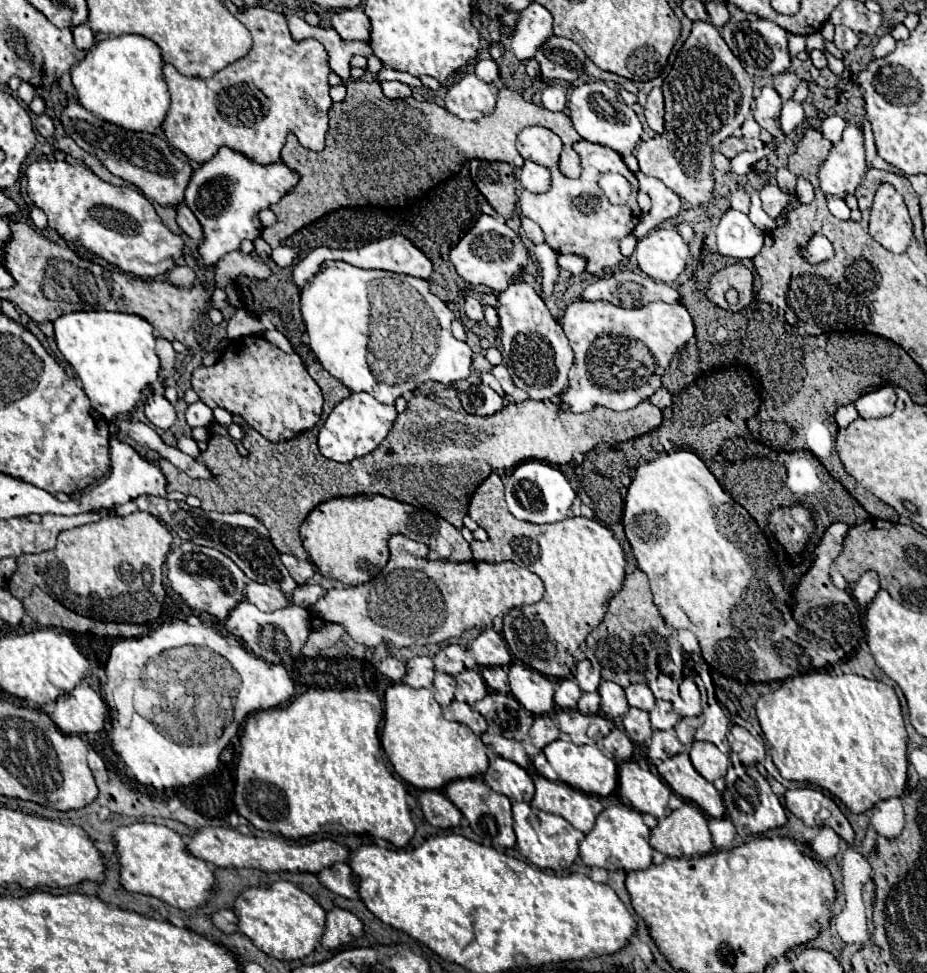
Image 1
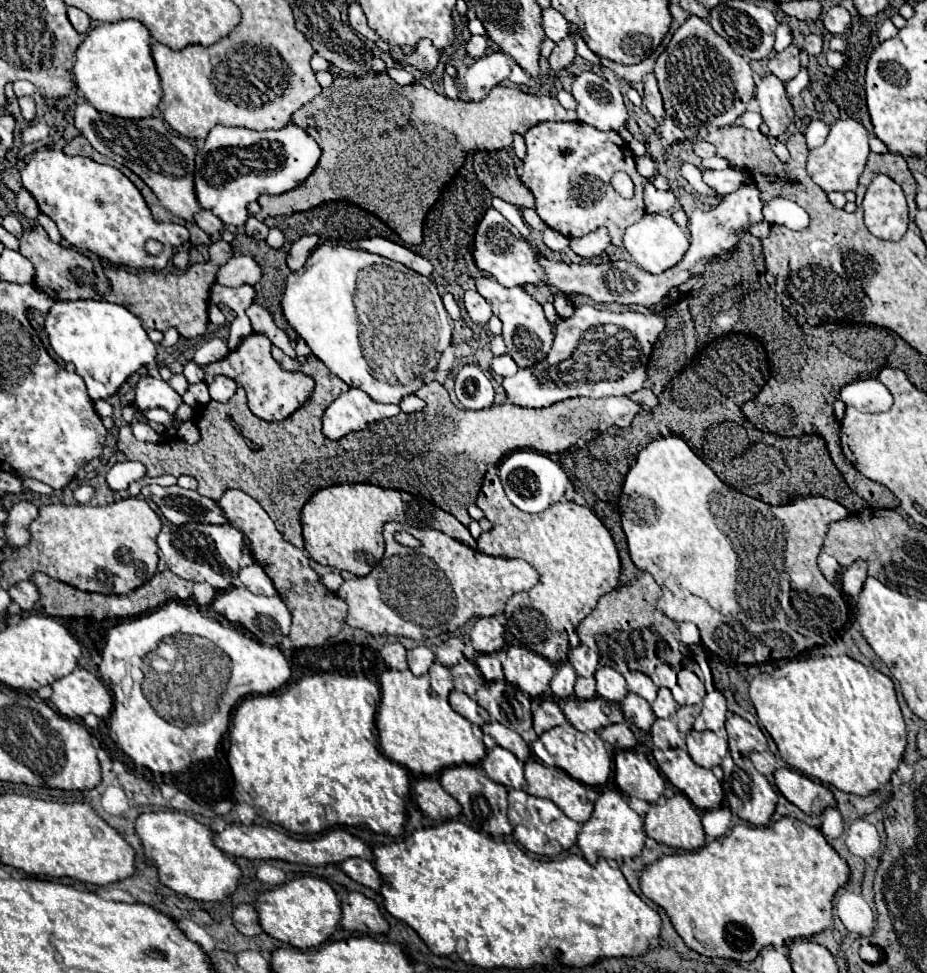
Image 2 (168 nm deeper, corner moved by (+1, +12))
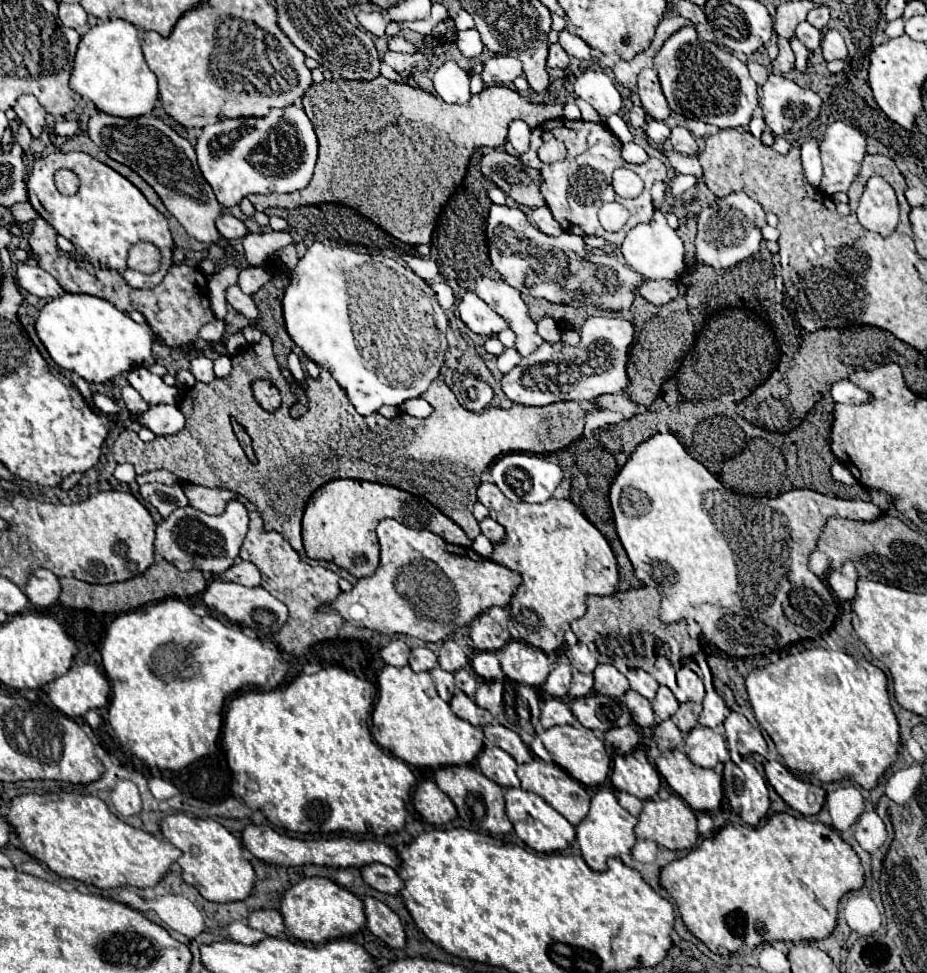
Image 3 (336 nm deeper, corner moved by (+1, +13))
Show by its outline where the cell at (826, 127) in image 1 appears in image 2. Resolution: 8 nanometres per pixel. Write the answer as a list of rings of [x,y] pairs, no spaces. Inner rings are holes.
[[[812,120],[812,122],[808,124],[808,128],[804,130],[808,148],[816,148],[816,146],[824,144],[828,132],[830,132],[830,124],[828,124],[828,122],[824,122],[824,120]]]

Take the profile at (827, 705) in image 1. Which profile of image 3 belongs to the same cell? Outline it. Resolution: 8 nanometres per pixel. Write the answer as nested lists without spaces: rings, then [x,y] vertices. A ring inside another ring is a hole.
[[[806,649],[802,653],[796,653],[796,655],[786,655],[786,657],[780,657],[778,663],[768,663],[764,667],[756,667],[748,673],[746,677],[746,691],[748,691],[748,699],[750,699],[750,705],[754,709],[754,717],[758,721],[758,725],[770,735],[770,739],[774,741],[778,753],[784,757],[784,763],[786,767],[794,773],[794,775],[804,775],[808,777],[808,781],[817,781],[824,785],[838,781],[838,779],[850,779],[854,783],[858,783],[860,787],[864,789],[872,789],[878,779],[884,775],[884,771],[898,759],[898,745],[900,745],[900,729],[898,729],[898,721],[896,721],[896,715],[890,707],[890,699],[888,699],[888,679],[886,675],[874,667],[872,663],[868,663],[864,657],[852,657],[852,655],[846,655],[842,651],[826,651],[826,649]]]

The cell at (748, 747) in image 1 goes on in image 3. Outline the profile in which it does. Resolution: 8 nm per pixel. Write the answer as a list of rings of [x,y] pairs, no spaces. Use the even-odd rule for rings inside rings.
[[[730,713],[723,725],[731,759],[746,759],[751,763],[749,756],[752,753],[760,753],[760,755],[768,753],[768,745],[762,733],[754,729],[744,715]]]

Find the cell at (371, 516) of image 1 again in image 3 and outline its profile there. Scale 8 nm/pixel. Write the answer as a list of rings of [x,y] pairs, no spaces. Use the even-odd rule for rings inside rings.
[[[334,479],[320,487],[308,501],[302,519],[302,539],[304,549],[310,559],[324,559],[346,569],[350,575],[362,579],[370,577],[378,567],[378,539],[376,525],[382,519],[398,519],[412,529],[428,529],[440,535],[444,541],[460,547],[470,547],[472,541],[466,533],[446,515],[442,515],[426,499],[406,493],[398,487],[354,481],[354,479]]]

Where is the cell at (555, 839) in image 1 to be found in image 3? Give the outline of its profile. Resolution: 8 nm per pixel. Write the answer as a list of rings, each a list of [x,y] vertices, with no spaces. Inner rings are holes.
[[[506,789],[504,793],[506,799],[506,813],[508,819],[514,825],[516,835],[534,851],[538,853],[552,853],[552,851],[562,851],[566,847],[572,845],[572,841],[576,839],[576,831],[574,825],[570,825],[556,809],[552,809],[542,797],[538,797],[536,793],[524,791],[524,789]]]

